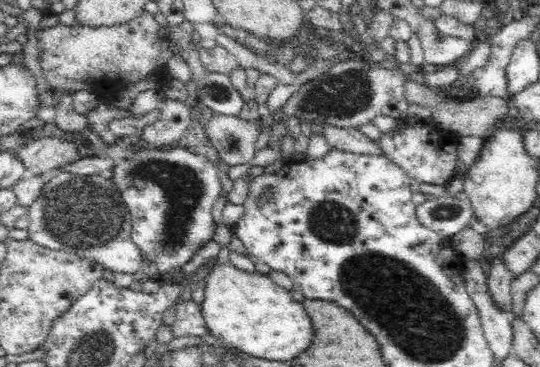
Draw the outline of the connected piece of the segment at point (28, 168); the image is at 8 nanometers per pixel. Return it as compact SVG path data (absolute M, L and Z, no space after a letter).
M42 136L25 144L17 150L27 175L45 175L46 171L56 169L64 163L81 158L78 145L57 136Z

